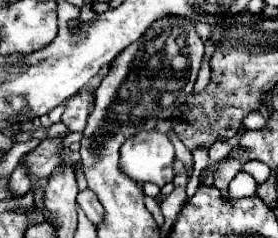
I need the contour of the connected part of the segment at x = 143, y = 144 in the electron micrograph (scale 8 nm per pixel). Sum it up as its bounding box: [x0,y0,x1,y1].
[119,130,173,186]

